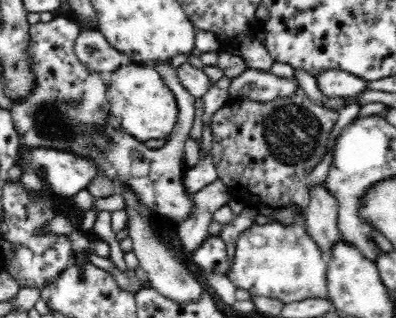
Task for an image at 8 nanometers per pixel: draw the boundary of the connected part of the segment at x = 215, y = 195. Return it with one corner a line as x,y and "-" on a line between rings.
220,180
209,183
195,193
189,193
189,197
194,202
192,211
182,219
182,222
174,225
179,230
179,237
185,249
193,252
208,237
208,225
213,220
213,213
222,205
226,205
232,197

